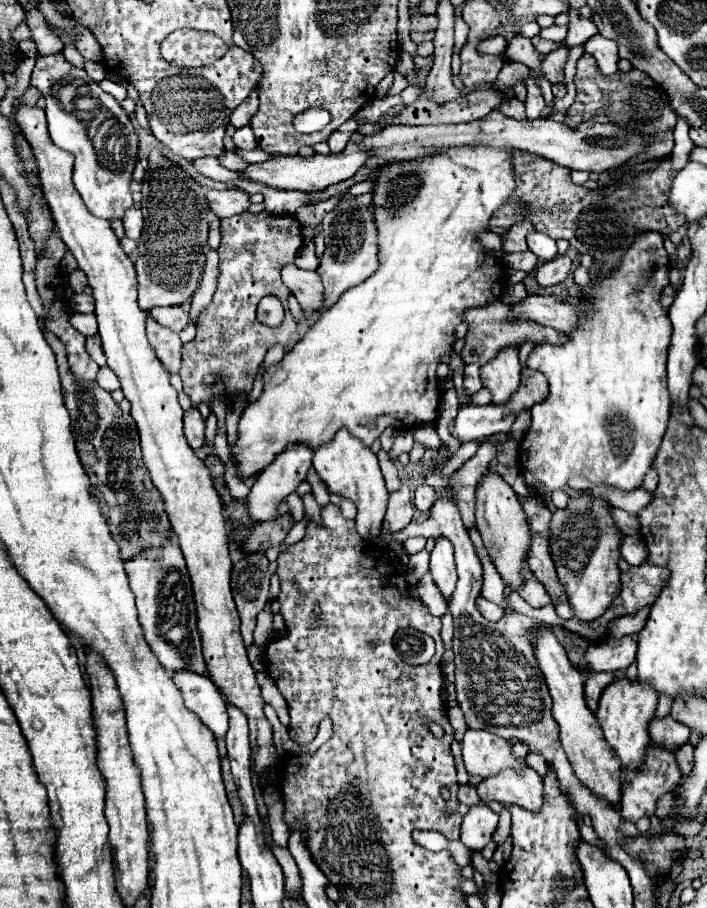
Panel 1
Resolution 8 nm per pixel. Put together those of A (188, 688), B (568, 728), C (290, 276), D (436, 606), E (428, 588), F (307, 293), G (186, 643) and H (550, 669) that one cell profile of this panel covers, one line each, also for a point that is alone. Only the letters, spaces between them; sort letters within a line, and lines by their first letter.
A
B H
C F
D E
G

